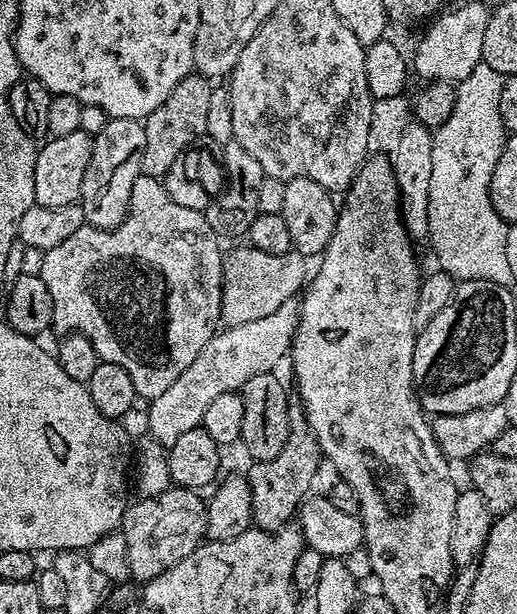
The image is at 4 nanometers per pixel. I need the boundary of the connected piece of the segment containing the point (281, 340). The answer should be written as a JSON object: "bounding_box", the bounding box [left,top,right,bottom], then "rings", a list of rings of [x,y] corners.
{"bounding_box":[148,299,297,450],"rings":[[[296,299],[283,302],[275,314],[267,314],[267,318],[255,318],[255,322],[243,322],[234,328],[226,327],[209,339],[207,346],[199,350],[199,358],[159,394],[159,398],[148,401],[149,432],[152,439],[157,440],[167,450],[187,430],[201,427],[201,419],[208,404],[219,394],[227,394],[240,390],[255,374],[272,372],[281,359],[288,357],[293,345],[293,335],[297,329]]]}

